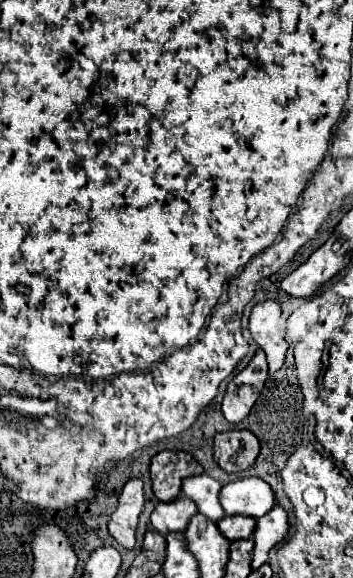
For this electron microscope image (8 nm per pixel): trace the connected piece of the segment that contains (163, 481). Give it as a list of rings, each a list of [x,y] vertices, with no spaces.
[[[161,451],[151,459],[153,493],[159,501],[173,501],[181,493],[185,477],[203,473],[203,467],[185,451]]]

